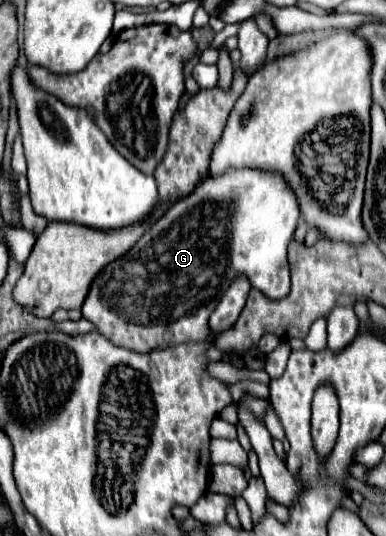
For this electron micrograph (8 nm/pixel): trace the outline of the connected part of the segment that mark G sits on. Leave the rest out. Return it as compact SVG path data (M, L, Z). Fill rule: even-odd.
M245 168L209 178L189 196L177 200L129 252L107 264L95 276L85 304L81 306L83 318L91 320L115 346L135 352L151 352L155 348L171 348L185 342L207 342L211 336L211 310L237 274L245 274L251 286L269 300L281 300L289 294L287 246L293 238L297 220L297 200L285 180L277 174Z

